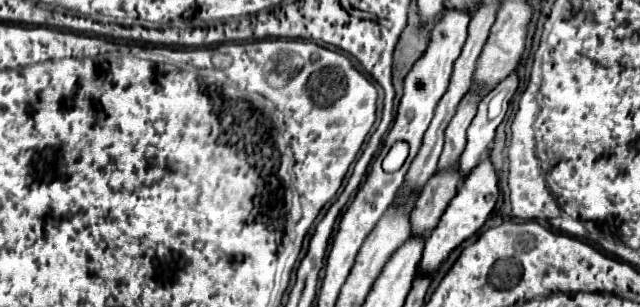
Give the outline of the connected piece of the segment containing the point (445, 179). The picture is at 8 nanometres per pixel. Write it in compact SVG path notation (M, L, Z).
M454 166L450 172L434 174L428 180L428 184L424 186L422 194L414 204L414 210L410 212L410 226L412 226L410 236L426 238L436 228L448 202L456 196L458 186L460 186L458 166Z

